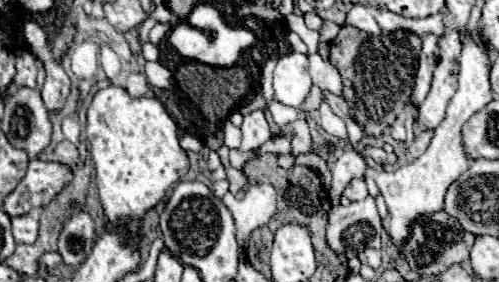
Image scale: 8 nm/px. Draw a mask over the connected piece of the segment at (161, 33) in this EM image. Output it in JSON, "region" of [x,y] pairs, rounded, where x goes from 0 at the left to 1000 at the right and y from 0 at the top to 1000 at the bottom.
{"region":[[[357,71],[353,82],[349,78],[331,78],[331,82],[315,82],[307,103],[303,103],[303,117],[299,117],[299,145],[307,152],[307,160],[319,160],[319,145],[331,131],[331,117],[339,110],[339,103],[347,103],[351,89],[361,78]]]}

